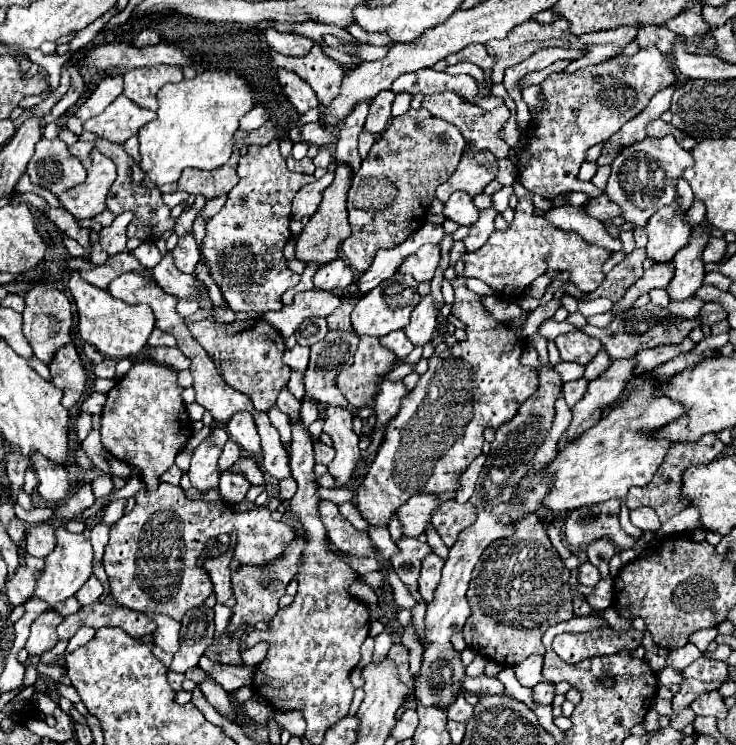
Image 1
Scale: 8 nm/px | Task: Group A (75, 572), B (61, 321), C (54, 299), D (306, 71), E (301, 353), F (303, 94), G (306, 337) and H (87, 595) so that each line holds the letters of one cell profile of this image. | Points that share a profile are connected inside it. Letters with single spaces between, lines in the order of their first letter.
A
B C
D
E
F
G
H

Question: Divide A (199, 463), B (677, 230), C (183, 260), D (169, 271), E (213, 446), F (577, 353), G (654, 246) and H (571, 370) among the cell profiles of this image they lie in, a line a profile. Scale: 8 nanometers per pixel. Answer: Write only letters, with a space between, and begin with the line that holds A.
A E
B G
C
D
F
H

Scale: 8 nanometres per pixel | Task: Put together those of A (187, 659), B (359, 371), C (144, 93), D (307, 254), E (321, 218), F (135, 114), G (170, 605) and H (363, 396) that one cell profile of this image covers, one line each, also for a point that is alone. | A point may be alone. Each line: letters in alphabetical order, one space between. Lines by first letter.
A
B H
C
D E
F
G

